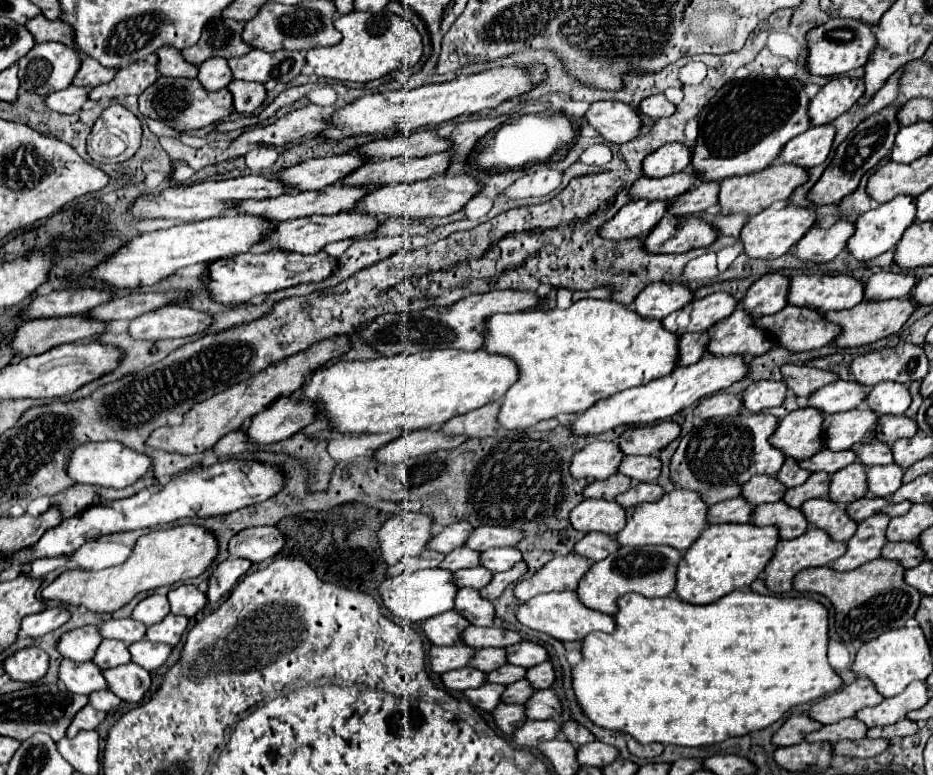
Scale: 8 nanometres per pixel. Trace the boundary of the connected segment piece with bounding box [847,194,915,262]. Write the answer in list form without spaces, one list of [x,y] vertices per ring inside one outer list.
[[[905,194],[895,196],[893,200],[881,204],[881,206],[875,208],[875,210],[865,212],[865,214],[861,214],[861,216],[857,218],[857,222],[855,222],[857,230],[855,230],[855,234],[849,238],[847,250],[849,250],[857,260],[861,260],[861,262],[871,260],[871,258],[883,254],[883,252],[895,248],[897,242],[901,240],[905,228],[909,228],[913,222],[915,222],[915,198],[905,196]]]

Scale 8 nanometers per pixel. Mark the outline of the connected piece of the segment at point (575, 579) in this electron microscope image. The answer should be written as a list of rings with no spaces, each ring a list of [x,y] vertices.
[[[555,556],[543,568],[539,568],[533,576],[523,578],[517,582],[513,594],[519,602],[527,602],[529,598],[543,594],[543,592],[563,592],[563,590],[577,590],[579,580],[589,570],[591,562],[583,556]]]

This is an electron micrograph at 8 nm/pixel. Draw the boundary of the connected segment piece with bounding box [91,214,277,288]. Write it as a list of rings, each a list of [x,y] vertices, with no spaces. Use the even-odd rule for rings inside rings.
[[[233,214],[233,216],[219,216],[219,218],[201,220],[201,222],[189,222],[189,224],[173,226],[169,230],[147,232],[137,236],[127,246],[121,246],[107,262],[99,264],[91,272],[91,276],[115,288],[151,286],[175,274],[179,268],[185,268],[197,262],[215,262],[225,256],[249,252],[255,244],[265,242],[275,230],[275,226],[277,226],[275,222],[261,216]]]

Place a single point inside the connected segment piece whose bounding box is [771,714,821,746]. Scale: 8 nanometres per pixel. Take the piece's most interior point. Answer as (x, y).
(796, 728)

